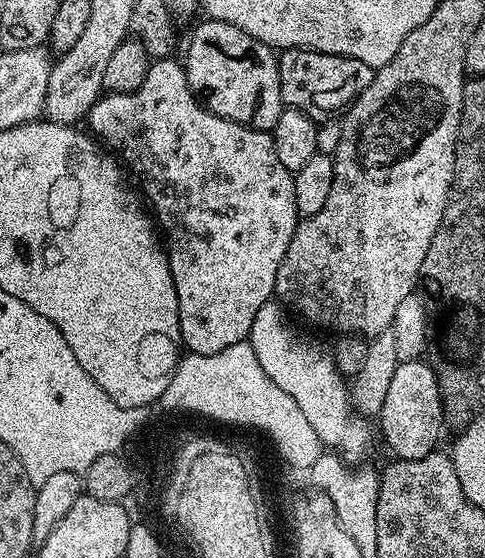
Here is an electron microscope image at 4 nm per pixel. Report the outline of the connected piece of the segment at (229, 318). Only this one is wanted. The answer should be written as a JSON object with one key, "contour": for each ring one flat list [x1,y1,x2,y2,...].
{"contour":[[166,57,150,62,149,72,143,85,139,85,139,89,135,89,131,93,102,94,89,111,87,124,89,123,88,130,94,136,101,135,100,142,128,168,131,175,131,170,133,170,134,176,132,175,132,178,134,180,137,178,141,182,142,188,140,187,140,190,143,195,143,190,145,190,146,196,144,195,144,198,147,203,147,198,149,198,150,204,148,203,148,206,151,211,151,206,153,206,154,212,152,211,152,214,155,219,155,214,157,214,158,220,156,219,156,222,159,227,159,222,161,222,162,228,160,227,160,230,163,232,163,243,169,256,171,277,175,281,175,297,179,301,180,342,183,344,184,350,194,355,210,355,211,353,223,353,223,349,231,349,231,345,246,342,251,333,251,321,255,321,255,313,259,313,259,309,263,309,263,305,274,298,279,265,287,253,287,245,291,245,291,237,299,222,299,216,295,209,294,172,289,171,279,162,279,156,275,154,275,145,270,132,256,131,253,127,246,127,244,123,227,121,215,113,211,113,190,89,184,66,178,60,176,63,175,60,176,58]]}

